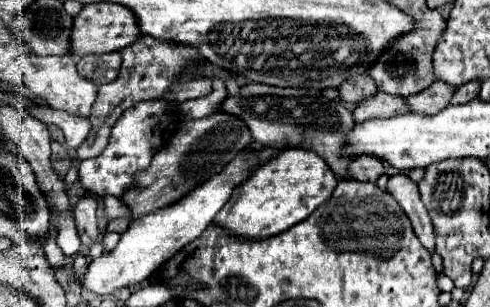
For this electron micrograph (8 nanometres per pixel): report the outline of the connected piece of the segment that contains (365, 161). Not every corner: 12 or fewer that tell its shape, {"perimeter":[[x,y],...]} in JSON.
{"perimeter":[[358,157],[348,163],[348,177],[376,183],[384,173],[380,159]]}

